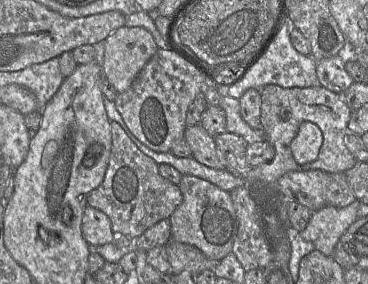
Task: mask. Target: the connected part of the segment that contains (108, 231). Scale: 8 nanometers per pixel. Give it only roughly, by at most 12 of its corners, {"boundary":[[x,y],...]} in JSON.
{"boundary":[[89,205],[82,234],[91,247],[115,240],[109,217]]}

